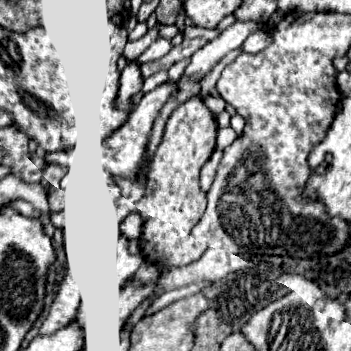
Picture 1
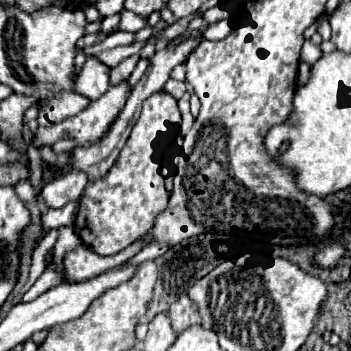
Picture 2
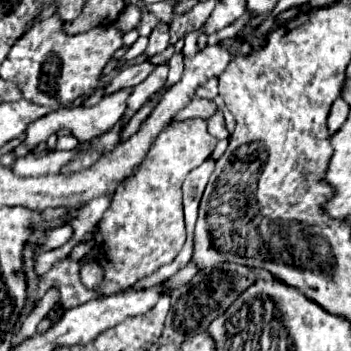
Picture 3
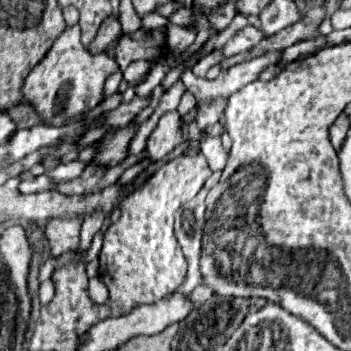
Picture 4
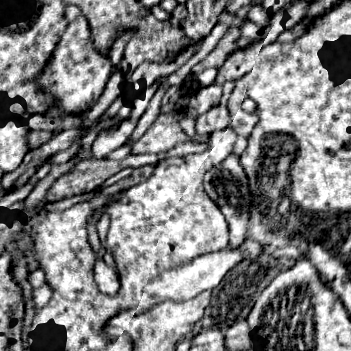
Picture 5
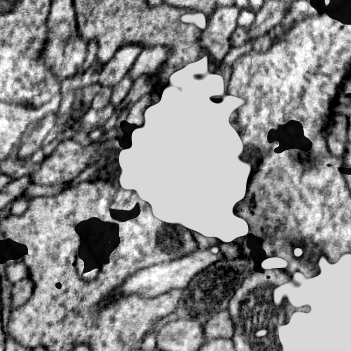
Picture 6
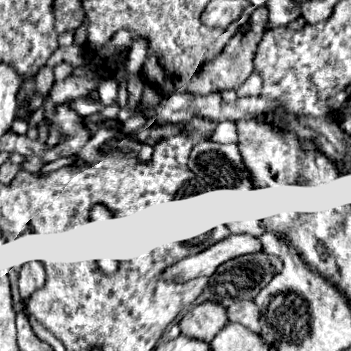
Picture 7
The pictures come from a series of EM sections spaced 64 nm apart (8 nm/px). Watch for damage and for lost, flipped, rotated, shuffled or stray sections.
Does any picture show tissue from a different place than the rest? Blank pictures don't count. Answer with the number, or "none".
none

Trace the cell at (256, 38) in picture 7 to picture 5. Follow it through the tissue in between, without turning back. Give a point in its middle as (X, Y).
(219, 118)

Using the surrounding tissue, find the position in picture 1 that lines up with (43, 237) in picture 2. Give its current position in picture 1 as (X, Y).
(57, 262)

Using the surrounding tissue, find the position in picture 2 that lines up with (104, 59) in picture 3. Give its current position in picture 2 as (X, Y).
(66, 42)

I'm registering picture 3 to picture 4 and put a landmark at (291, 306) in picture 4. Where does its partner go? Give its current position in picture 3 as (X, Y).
(286, 279)

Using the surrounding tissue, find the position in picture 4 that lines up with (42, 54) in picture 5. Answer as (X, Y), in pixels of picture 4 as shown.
(45, 51)

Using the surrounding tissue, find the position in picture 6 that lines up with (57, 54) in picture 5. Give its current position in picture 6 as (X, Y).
(41, 38)

